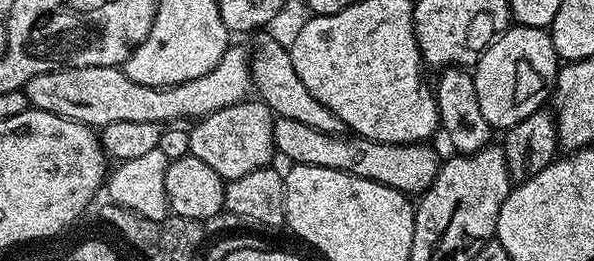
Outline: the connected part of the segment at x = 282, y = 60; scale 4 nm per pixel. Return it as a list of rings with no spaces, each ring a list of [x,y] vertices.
[[[261,36],[257,40],[257,49],[251,52],[251,71],[253,74],[253,88],[262,104],[273,111],[274,117],[291,118],[295,122],[303,122],[315,130],[323,130],[332,136],[342,131],[341,120],[331,114],[321,102],[315,99],[311,90],[303,86],[299,74],[295,74],[295,66],[291,66],[291,54],[288,47],[269,36]]]

